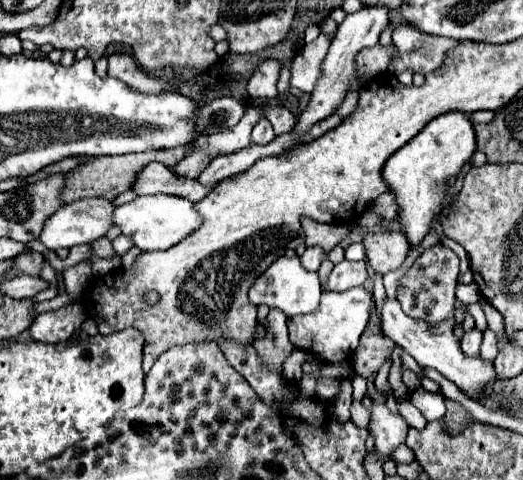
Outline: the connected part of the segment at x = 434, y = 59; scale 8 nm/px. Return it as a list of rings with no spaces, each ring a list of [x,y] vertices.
[[[396,24],[392,42],[400,52],[400,60],[394,60],[388,70],[395,75],[406,69],[414,72],[432,72],[442,64],[444,52],[454,48],[458,42],[440,36],[426,36],[408,24]]]

